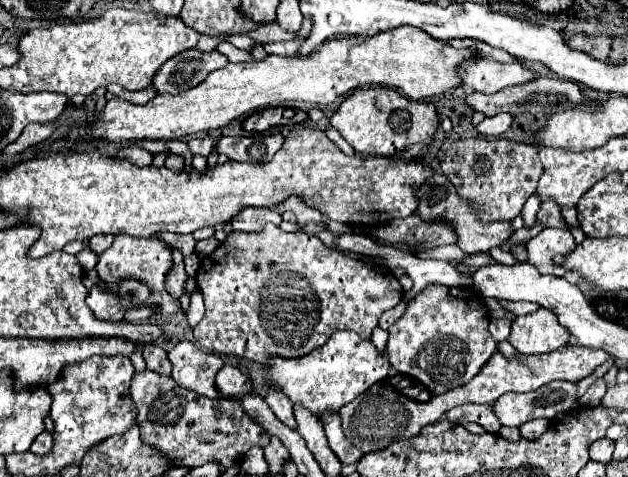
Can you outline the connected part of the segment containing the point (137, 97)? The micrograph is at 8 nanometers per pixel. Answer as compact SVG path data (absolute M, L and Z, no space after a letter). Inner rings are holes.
M111 84L111 86L107 86L107 90L113 94L113 96L119 96L119 98L123 98L123 100L127 100L127 102L131 102L131 104L147 104L149 100L153 100L155 96L153 96L153 88L149 86L149 88L145 88L145 90L137 90L137 92L129 92L129 90L125 90L125 88L121 88L121 86L117 86L117 84Z

